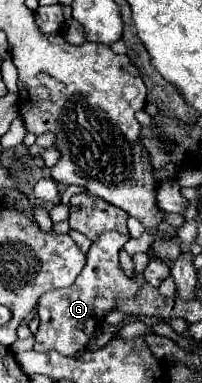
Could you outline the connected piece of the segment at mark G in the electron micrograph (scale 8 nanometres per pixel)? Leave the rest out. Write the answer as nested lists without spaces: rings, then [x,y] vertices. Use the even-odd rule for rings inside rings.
[[[102,233],[94,243],[92,247],[88,249],[86,257],[86,267],[82,269],[82,273],[78,275],[78,279],[66,287],[66,289],[52,289],[48,293],[44,293],[40,297],[40,303],[38,303],[38,309],[40,309],[40,329],[38,333],[34,335],[34,351],[58,351],[62,355],[76,355],[80,351],[86,349],[88,341],[92,339],[94,335],[94,329],[98,328],[108,313],[112,313],[116,307],[118,307],[118,299],[134,299],[140,291],[140,283],[136,279],[130,279],[124,275],[124,271],[120,269],[118,265],[118,251],[124,247],[124,243],[130,239],[130,235],[120,235],[120,233]]]

